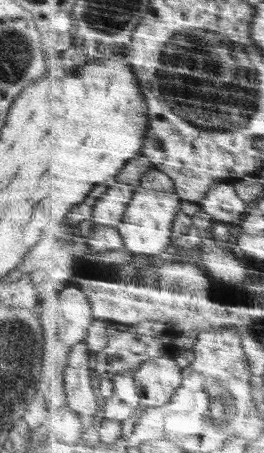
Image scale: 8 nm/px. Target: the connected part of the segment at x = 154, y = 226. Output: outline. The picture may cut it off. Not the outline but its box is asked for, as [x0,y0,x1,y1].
[117,185,183,255]

